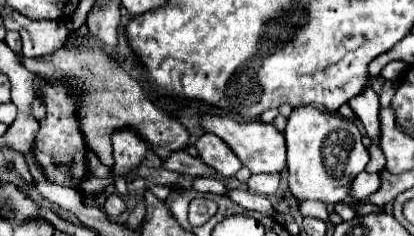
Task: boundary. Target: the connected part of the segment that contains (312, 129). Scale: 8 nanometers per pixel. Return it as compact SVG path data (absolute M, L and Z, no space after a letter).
M314 106L294 108L284 136L288 144L288 184L292 196L298 200L322 200L326 204L346 200L352 180L370 160L356 122Z

